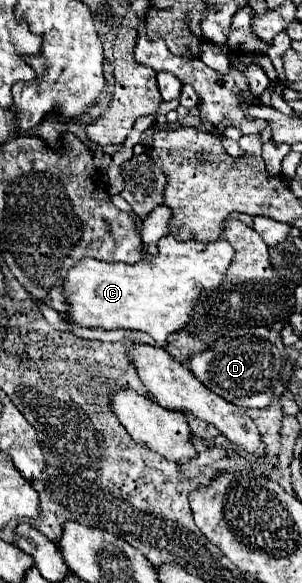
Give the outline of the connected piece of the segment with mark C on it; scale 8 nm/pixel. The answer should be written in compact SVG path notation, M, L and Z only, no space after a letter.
M166 235L158 241L158 255L150 261L142 259L134 265L106 263L94 257L82 257L78 265L68 271L64 281L64 299L68 305L66 319L74 327L88 329L130 329L148 333L156 345L182 329L192 315L200 291L216 289L226 279L226 269L232 263L234 249L228 241L212 243L176 241Z

